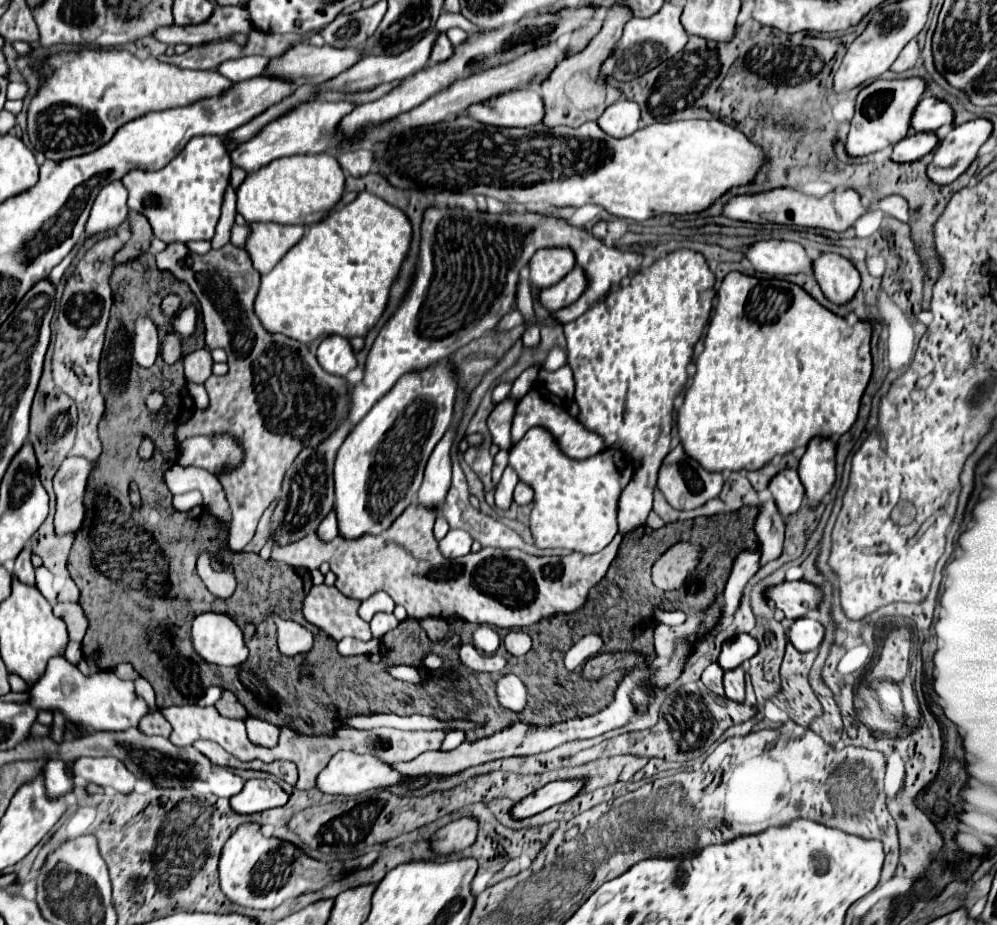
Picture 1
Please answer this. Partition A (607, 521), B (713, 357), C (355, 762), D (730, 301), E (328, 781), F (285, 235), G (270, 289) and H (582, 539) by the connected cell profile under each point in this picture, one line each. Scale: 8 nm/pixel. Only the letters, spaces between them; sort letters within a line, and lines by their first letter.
A H
B D
C E
F
G

